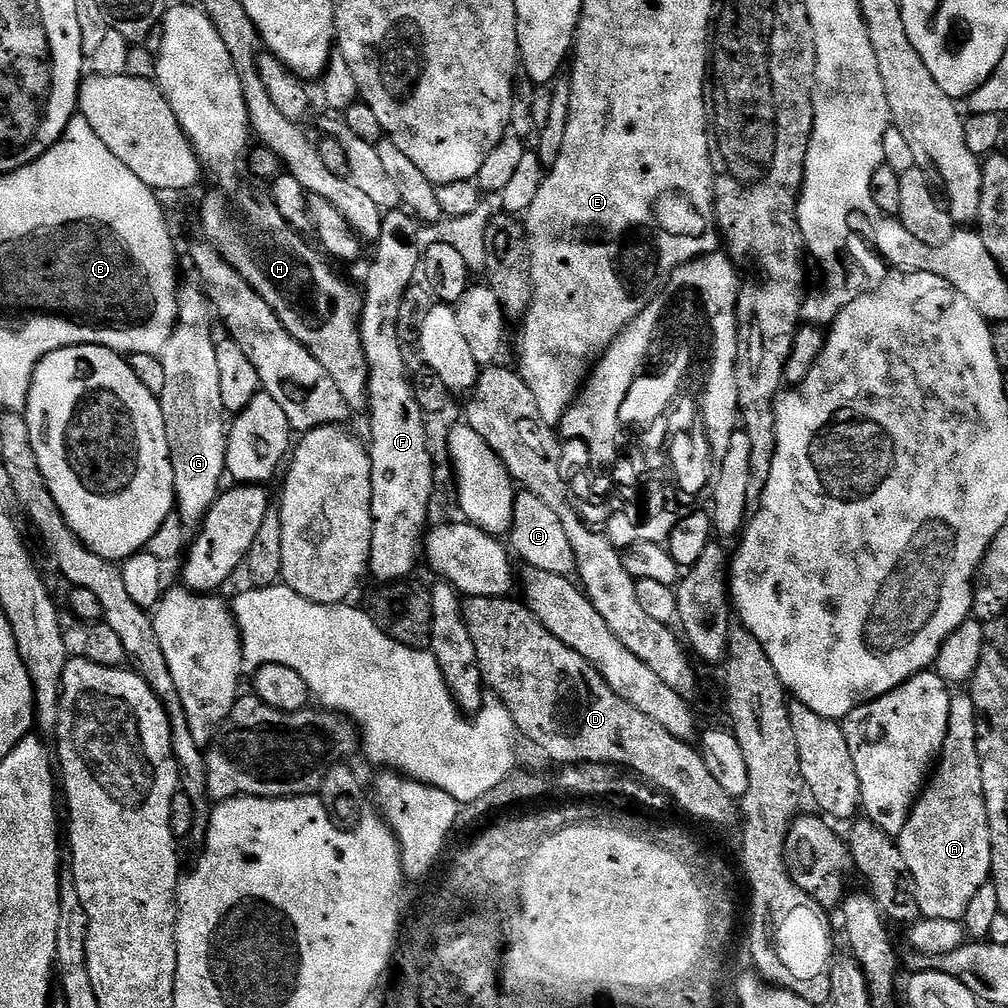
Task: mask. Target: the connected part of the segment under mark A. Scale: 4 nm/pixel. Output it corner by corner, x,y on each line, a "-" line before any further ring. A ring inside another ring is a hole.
967,694
953,695
950,702
950,722
946,730
946,742
940,751
938,763
920,794
920,799
912,808
910,818
898,837
900,853
906,858
906,866
914,878
918,894
918,906
925,920
950,919
963,921
970,898
983,884
989,883
990,866
990,826
986,814
986,802
982,790
982,766
978,766
978,738
976,737
976,715
974,702

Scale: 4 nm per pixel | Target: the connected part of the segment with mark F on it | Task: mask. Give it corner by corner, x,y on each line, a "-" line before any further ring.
407,210
385,211
384,221
382,222
382,234
378,241
380,249
376,252
376,257
372,260
372,265
368,268
368,277
362,283
362,295
364,298
364,311
360,316
360,337
364,342
364,353
368,362
368,403
367,407
372,408
372,444
370,443
370,455
372,457
372,545
370,546
370,558
368,559
368,567
370,576
380,580
376,582
404,582
409,579
408,576
416,568
416,563
422,560
422,541
426,535
428,524
428,507
432,504
432,491
436,488
436,468
432,465
432,452
428,449
428,428
424,425
426,421
426,413
418,406
418,398
414,398
414,390
410,379
410,371
408,372
408,364
404,361
405,345
400,343
400,335
398,334
398,310
402,310
402,298
406,294
406,290
412,287
417,279
416,271
422,268
422,244
420,248
420,240
416,235
419,234
421,225
417,219

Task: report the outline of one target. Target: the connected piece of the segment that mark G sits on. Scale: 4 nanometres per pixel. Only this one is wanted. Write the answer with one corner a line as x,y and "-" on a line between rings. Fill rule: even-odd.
188,284
177,291
178,320
164,351
160,353
162,370
166,370
166,390
160,395
162,418
166,422
166,442
170,446
174,466
176,507
181,522
196,526
214,506
222,491
220,479
225,479
226,411
222,404
218,382
218,363
215,358
217,337
212,337
214,309
203,287

